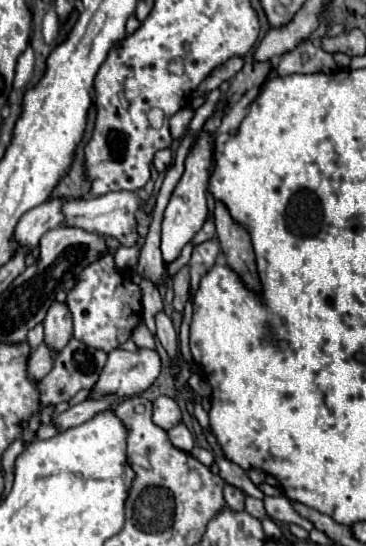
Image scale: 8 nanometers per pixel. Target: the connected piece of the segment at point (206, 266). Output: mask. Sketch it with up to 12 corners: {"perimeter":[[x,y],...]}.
{"perimeter":[[209,239],[193,249],[189,261],[191,293],[219,257],[219,241]]}

